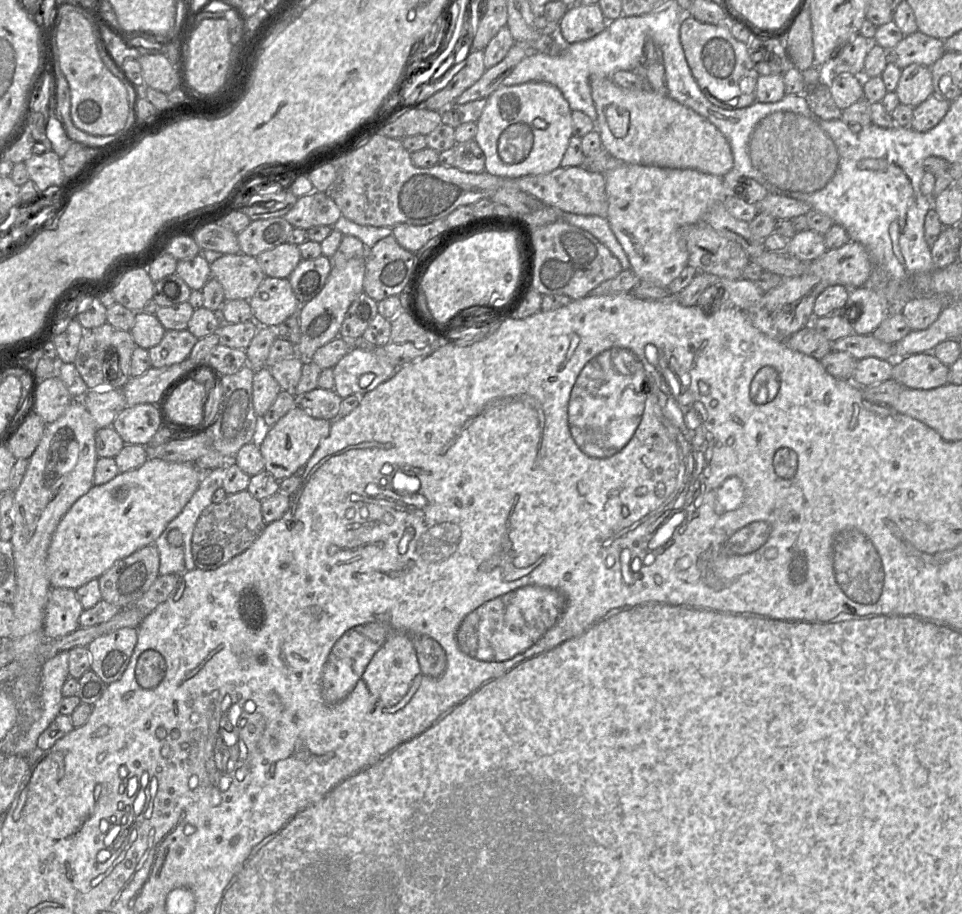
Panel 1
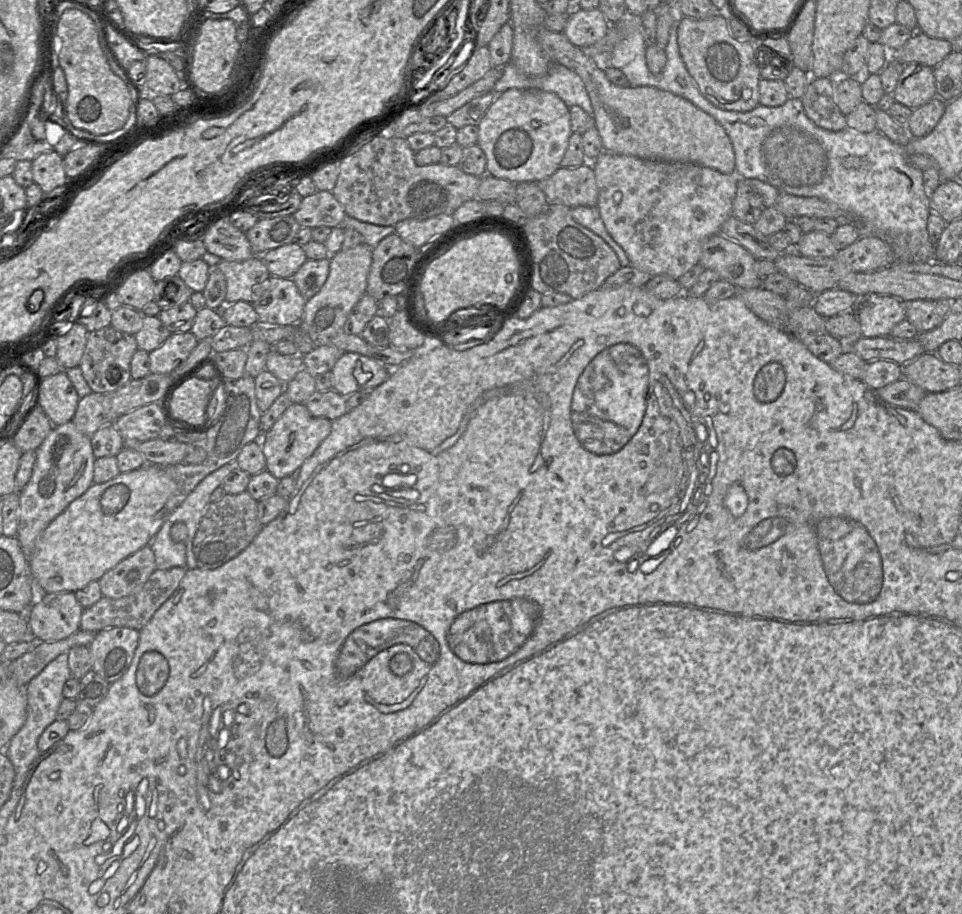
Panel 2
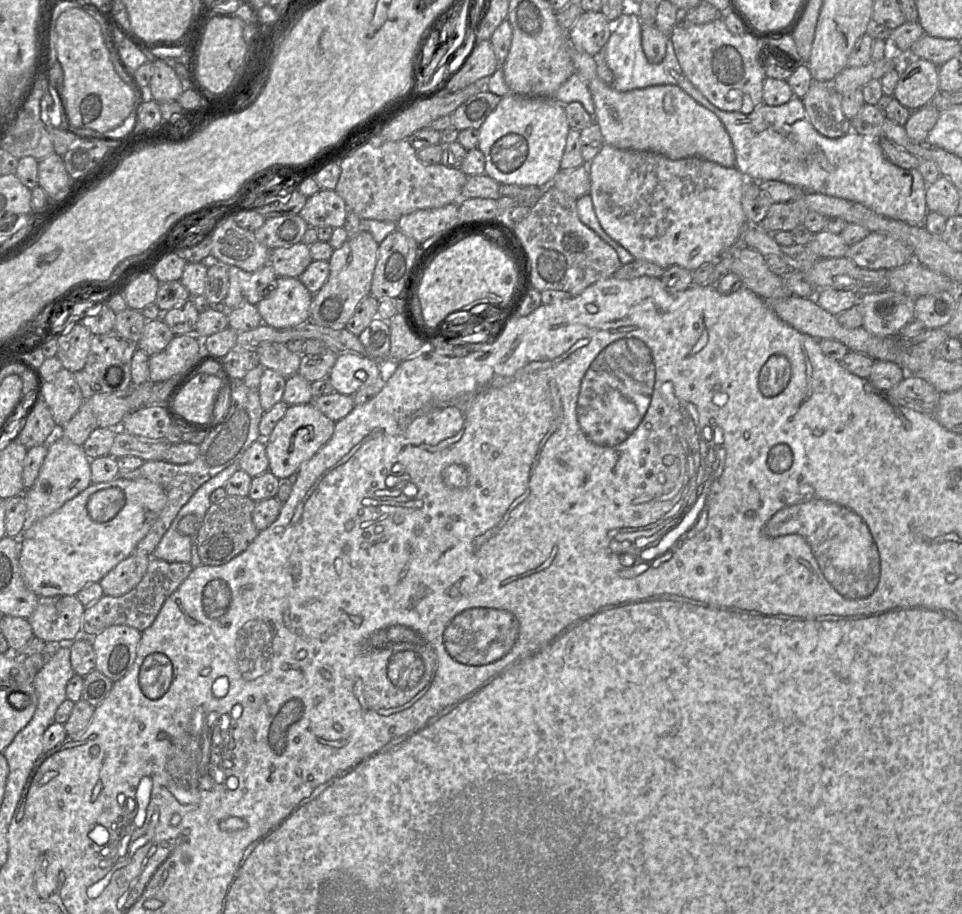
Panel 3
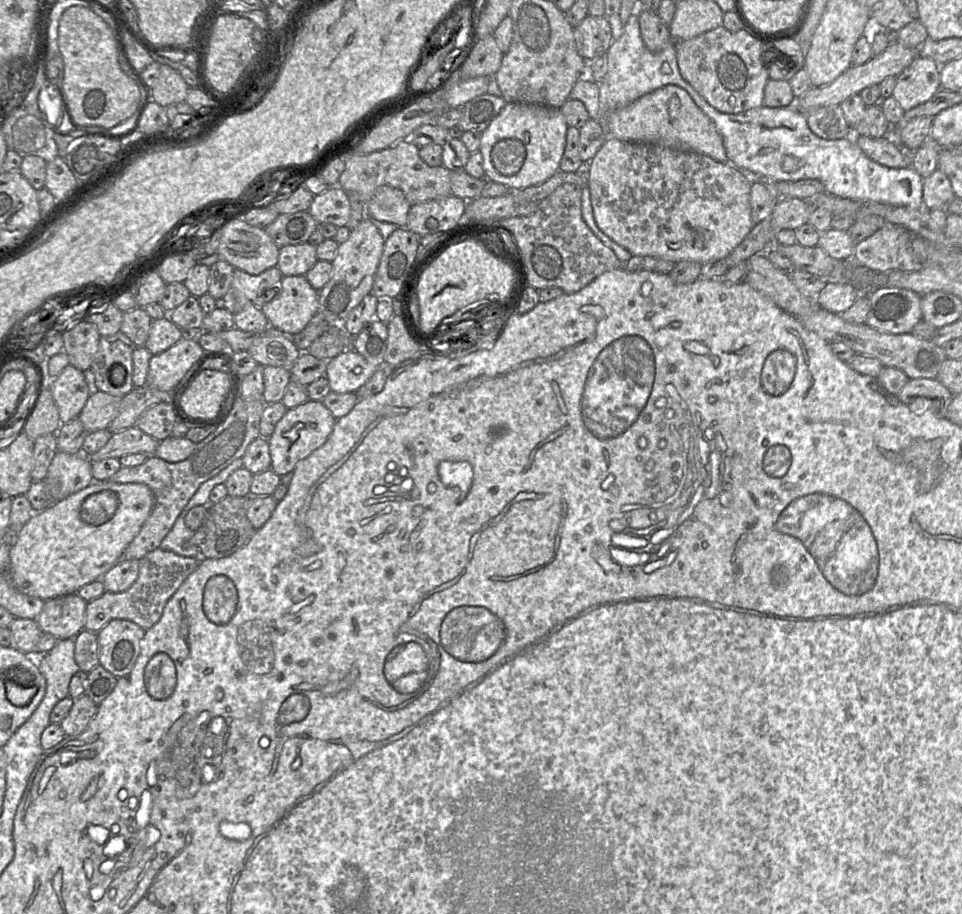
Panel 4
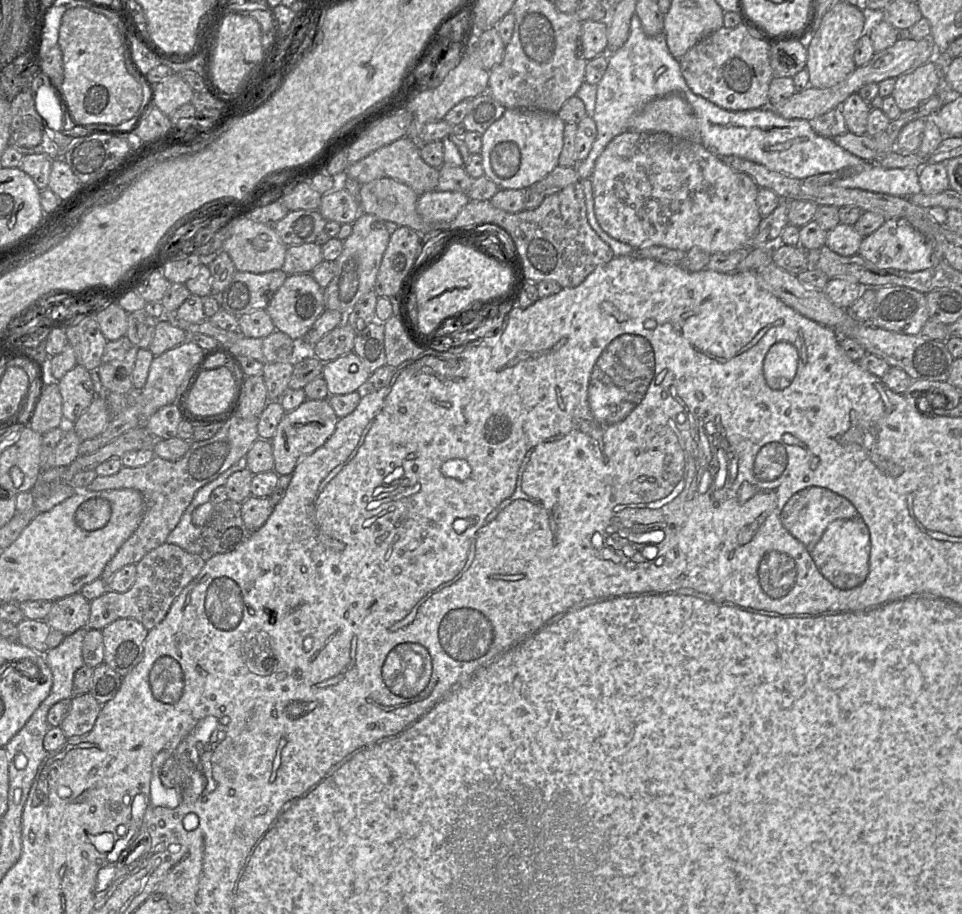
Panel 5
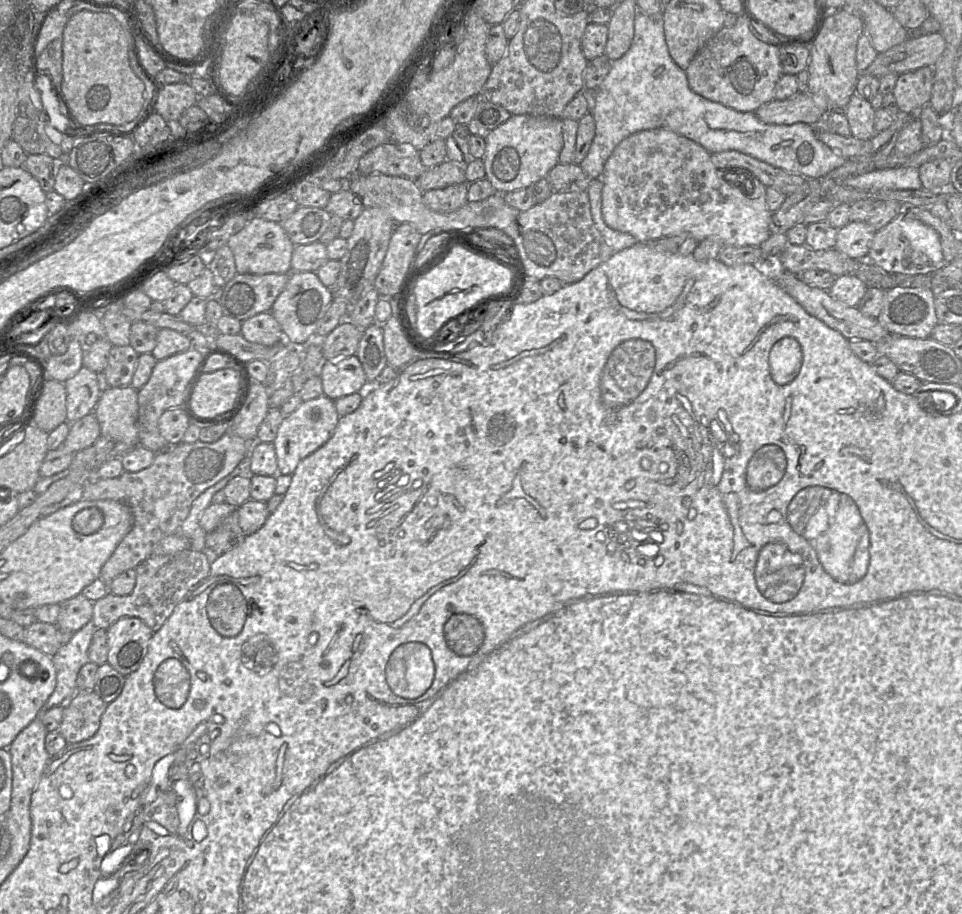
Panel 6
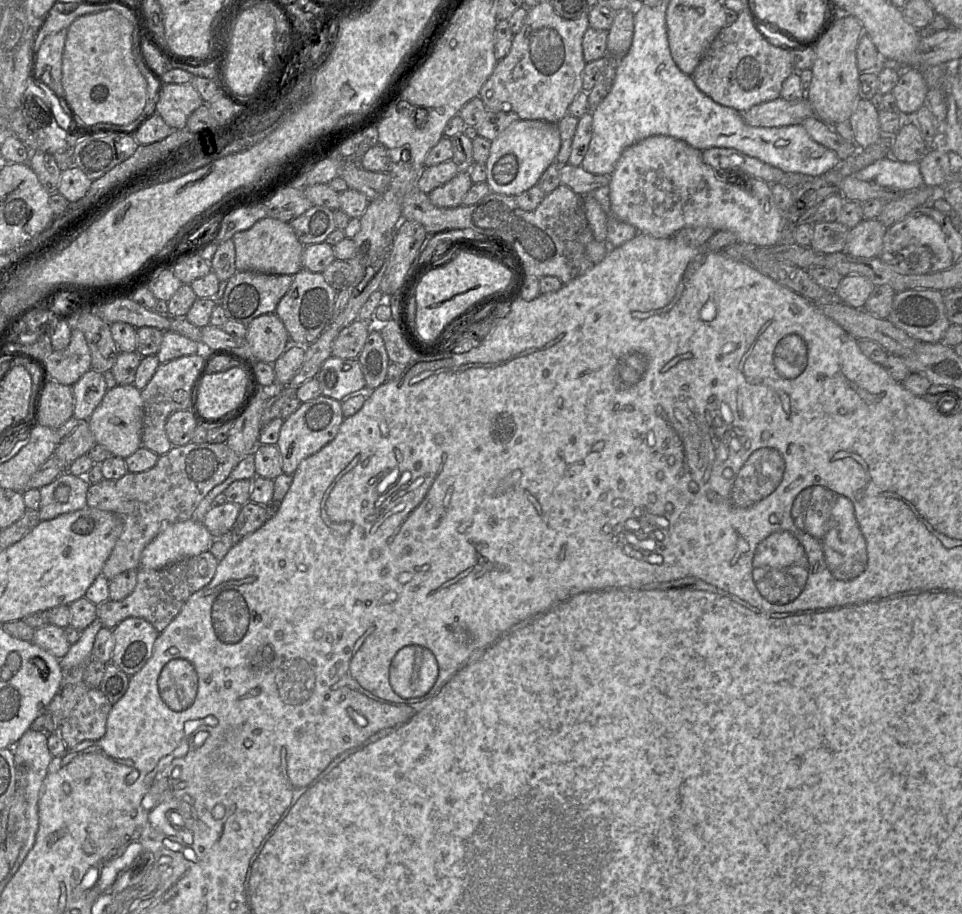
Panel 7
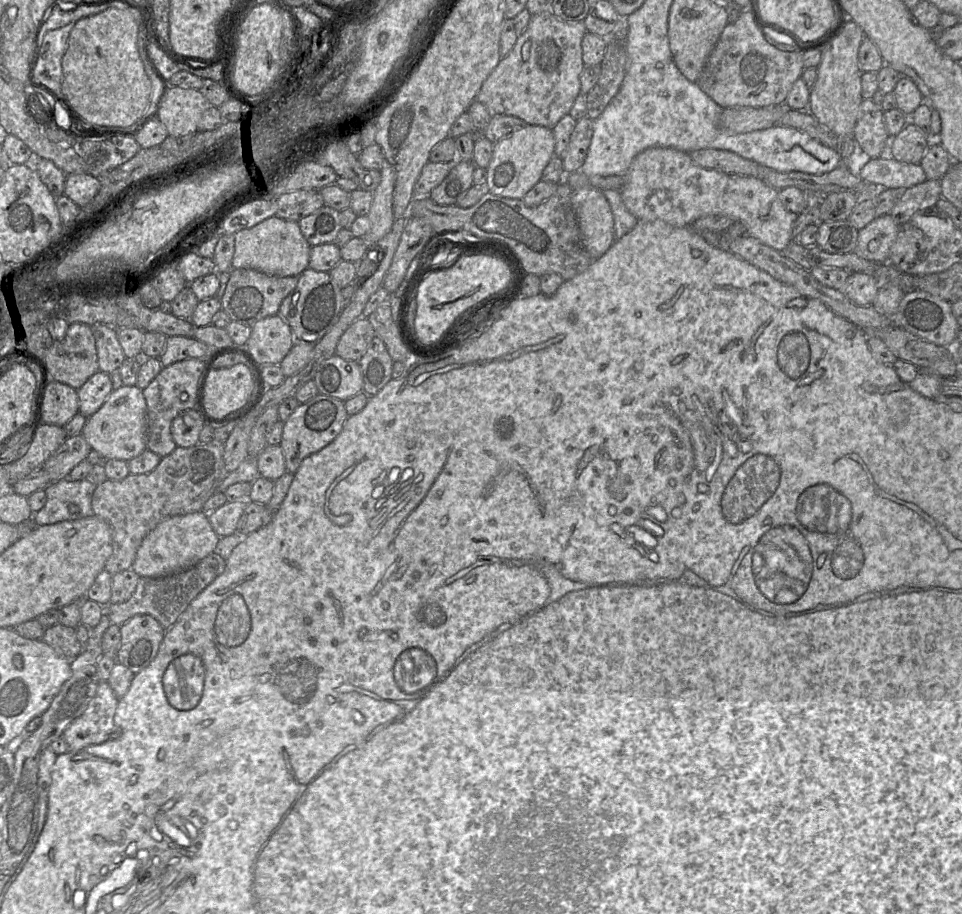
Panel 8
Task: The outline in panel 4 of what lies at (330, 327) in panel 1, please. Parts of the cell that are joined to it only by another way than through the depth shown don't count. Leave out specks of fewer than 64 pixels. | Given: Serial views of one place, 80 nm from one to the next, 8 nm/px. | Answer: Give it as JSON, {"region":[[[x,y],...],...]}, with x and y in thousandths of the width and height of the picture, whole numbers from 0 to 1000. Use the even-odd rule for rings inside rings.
{"region":[[[385,237],[378,239],[364,254],[363,260],[352,267],[345,288],[345,302],[332,318],[332,340],[342,353],[354,356],[377,326],[387,319],[389,302],[395,287],[400,263]]]}

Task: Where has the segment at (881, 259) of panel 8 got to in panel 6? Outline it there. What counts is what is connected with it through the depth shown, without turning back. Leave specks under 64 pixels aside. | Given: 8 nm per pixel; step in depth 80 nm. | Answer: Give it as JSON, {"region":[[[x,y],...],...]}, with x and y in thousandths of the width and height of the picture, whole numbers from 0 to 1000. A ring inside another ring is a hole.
{"region":[[[883,243],[871,251],[868,272],[888,284],[900,284],[911,255],[901,243]]]}

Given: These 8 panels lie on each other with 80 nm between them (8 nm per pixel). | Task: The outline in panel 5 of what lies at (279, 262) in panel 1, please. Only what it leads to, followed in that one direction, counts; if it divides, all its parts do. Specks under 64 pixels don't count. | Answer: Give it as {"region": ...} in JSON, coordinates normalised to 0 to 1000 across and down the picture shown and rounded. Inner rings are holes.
{"region":[[[327,265],[299,269],[293,295],[298,301],[323,299],[335,286],[335,270]]]}

